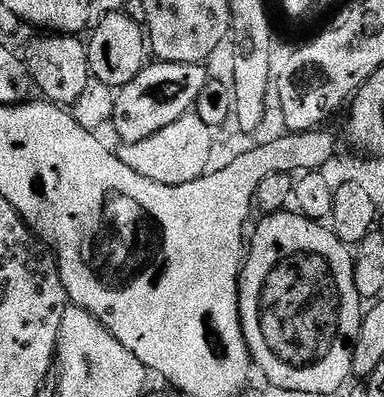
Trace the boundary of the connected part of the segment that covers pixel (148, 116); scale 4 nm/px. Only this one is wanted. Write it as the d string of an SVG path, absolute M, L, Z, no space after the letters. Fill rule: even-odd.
M153 61L145 65L126 86L120 88L113 97L110 113L120 142L133 145L156 134L171 122L187 115L194 107L198 96L210 82L207 67L201 64L166 63Z

